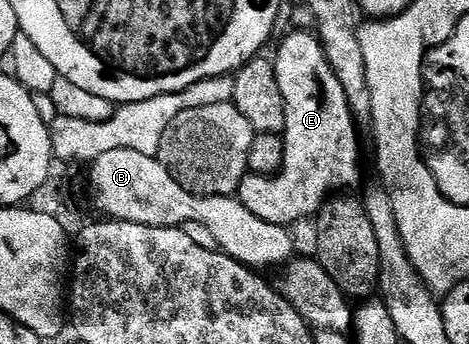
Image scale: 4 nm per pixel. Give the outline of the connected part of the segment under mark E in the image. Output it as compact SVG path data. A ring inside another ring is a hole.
M288 33L282 39L279 51L273 58L276 82L283 97L286 129L283 130L283 164L270 176L254 172L248 173L239 186L238 199L261 220L278 226L294 227L294 222L302 218L310 219L318 215L323 203L336 192L347 192L350 186L359 182L359 134L355 131L357 121L347 103L345 88L335 75L330 60L326 56L322 42L314 33Z

